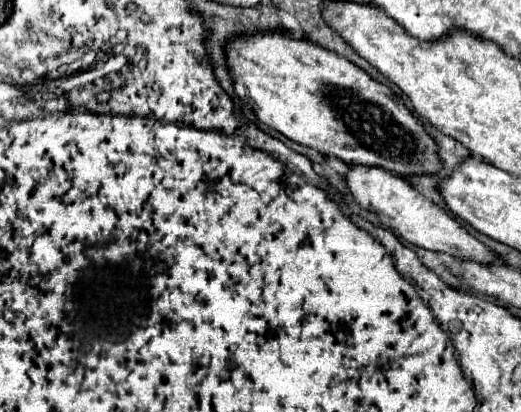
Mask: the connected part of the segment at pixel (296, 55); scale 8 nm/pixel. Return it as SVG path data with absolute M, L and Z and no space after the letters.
M258 32L234 38L226 46L230 76L236 94L254 110L258 120L292 142L314 148L322 156L336 156L344 164L362 164L390 170L402 178L438 176L442 164L438 160L438 144L424 130L422 122L406 108L392 88L372 80L362 68L346 58L312 44L310 40L294 40L282 32Z

